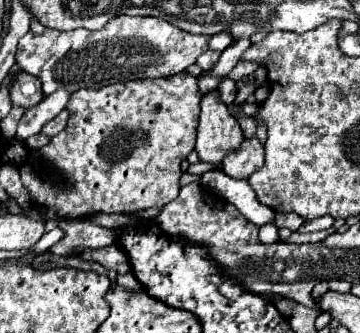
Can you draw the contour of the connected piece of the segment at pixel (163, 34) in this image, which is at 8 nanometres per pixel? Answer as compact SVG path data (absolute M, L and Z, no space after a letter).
M116 16L112 18L102 30L86 30L86 28L76 28L72 32L60 32L42 26L40 22L30 24L30 30L26 36L20 38L18 42L18 52L16 52L16 64L20 66L22 72L28 72L42 82L42 92L48 96L56 92L58 88L78 92L82 88L102 88L108 84L116 82L126 82L126 80L144 80L144 78L168 78L178 72L184 72L188 66L196 62L196 58L208 50L208 40L210 36L204 34L190 34L174 24L160 20L160 18L150 18L150 16Z

